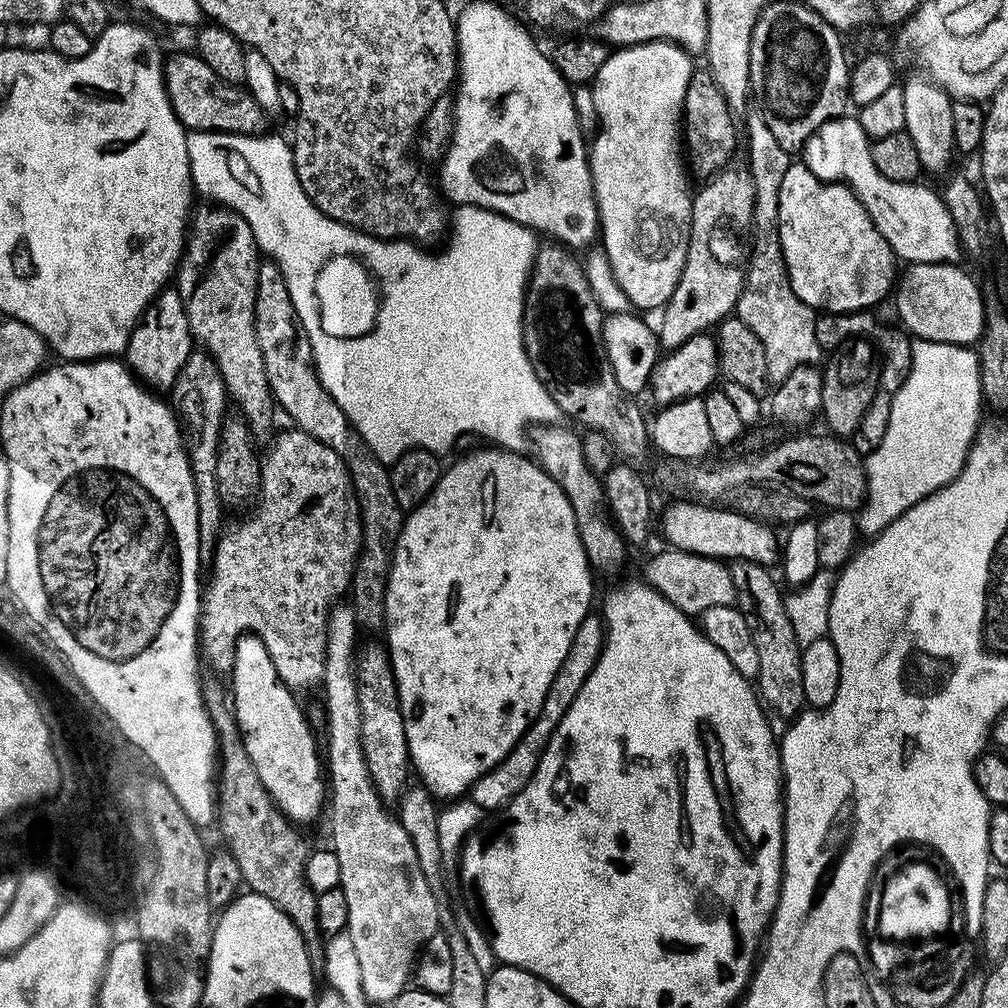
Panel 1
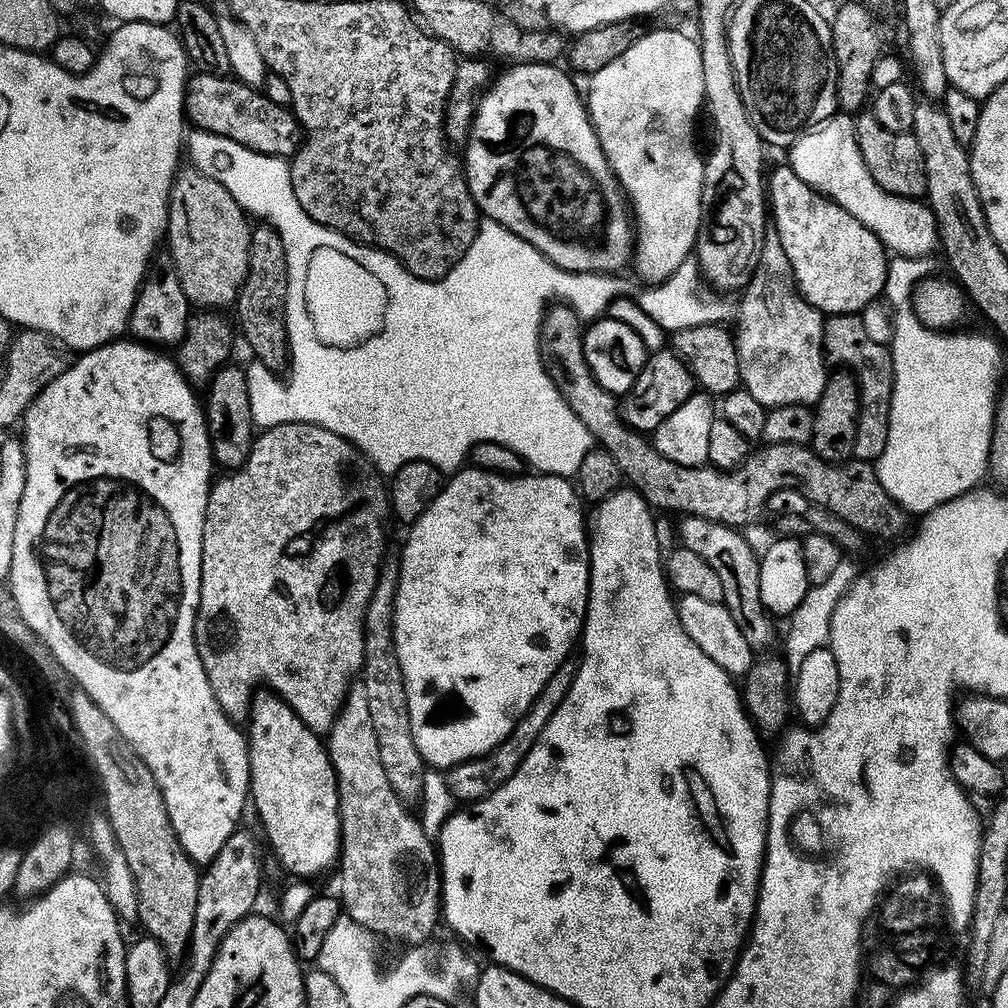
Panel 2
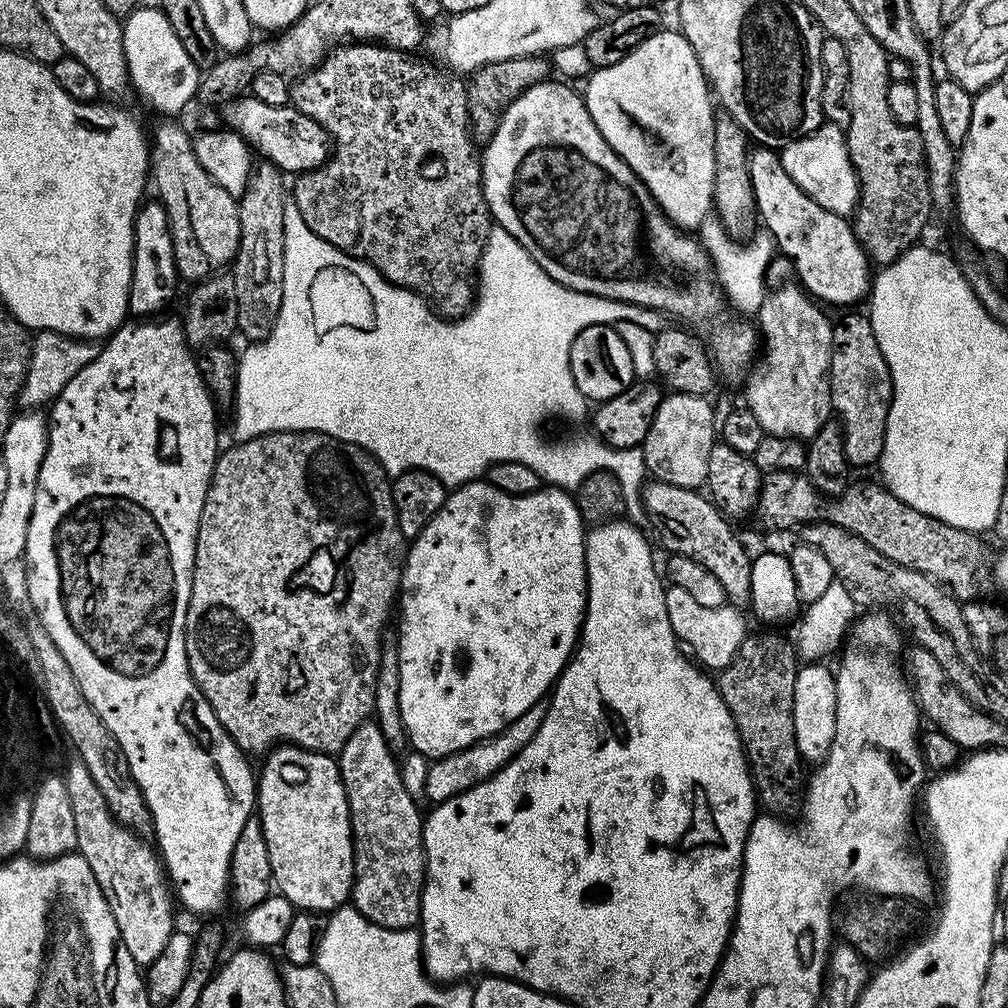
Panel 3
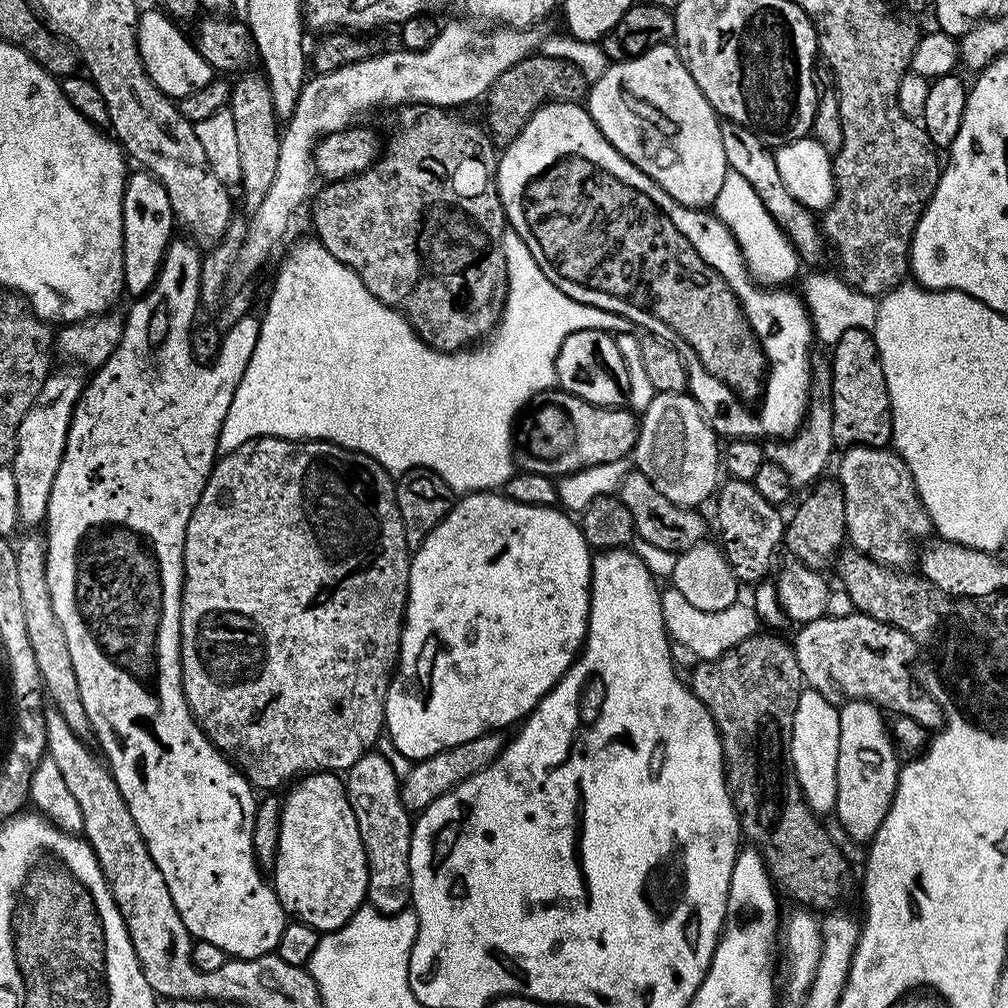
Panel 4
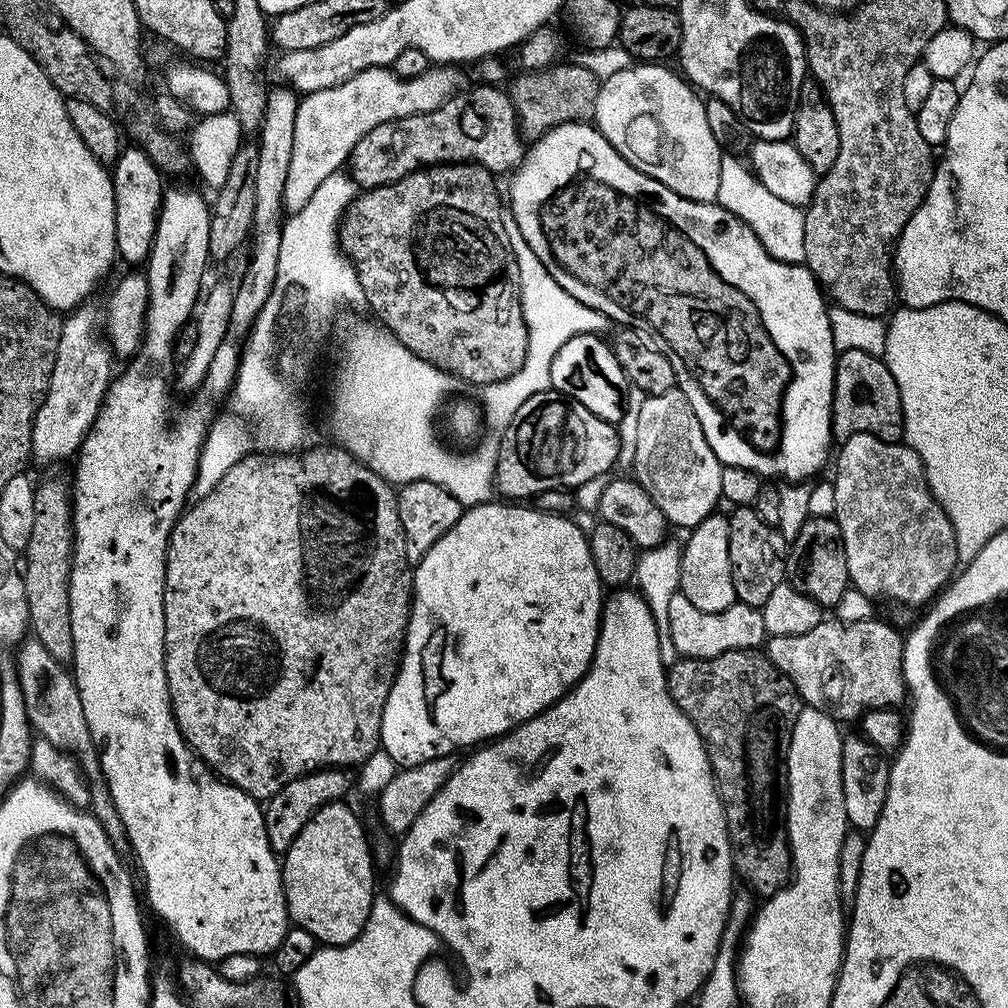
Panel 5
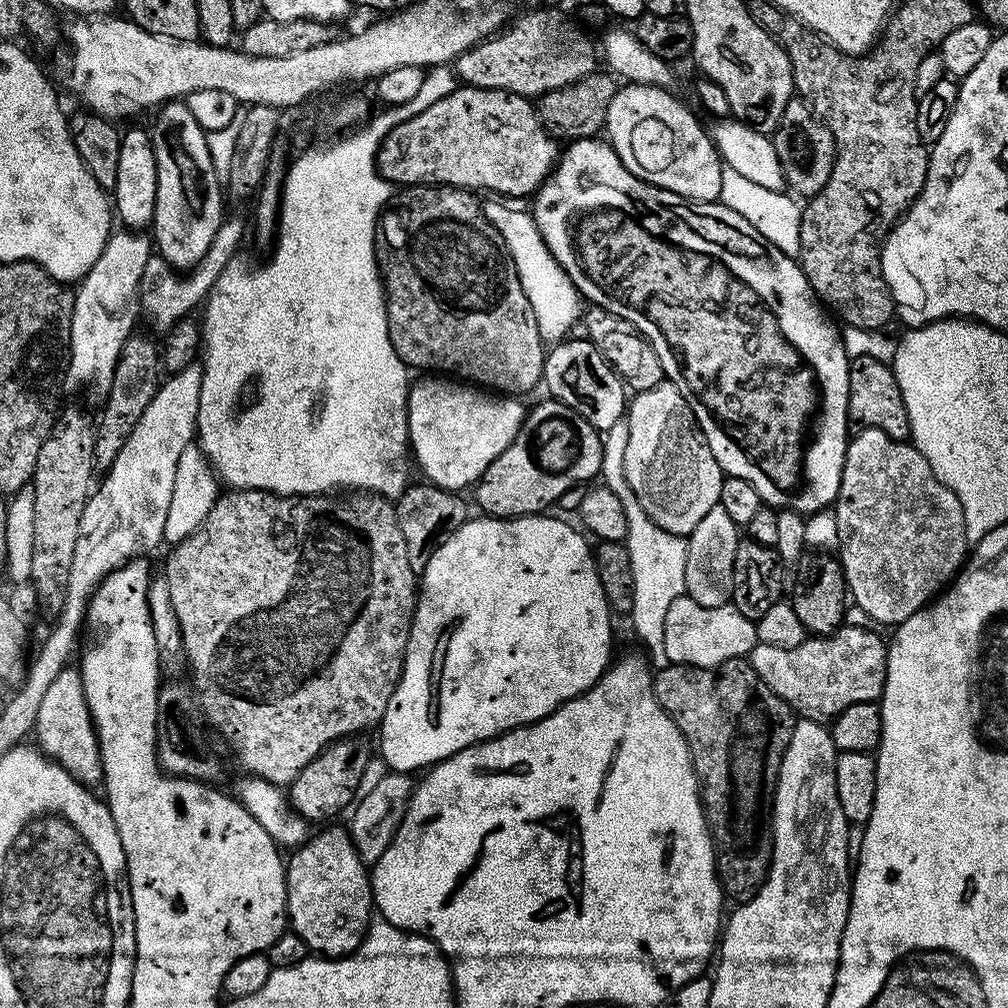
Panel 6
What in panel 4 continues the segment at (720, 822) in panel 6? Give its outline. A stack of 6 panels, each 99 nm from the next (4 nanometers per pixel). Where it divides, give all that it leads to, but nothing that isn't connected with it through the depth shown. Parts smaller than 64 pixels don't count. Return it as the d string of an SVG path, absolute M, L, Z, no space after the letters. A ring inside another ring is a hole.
M757 634L746 638L716 660L699 661L691 669L690 687L692 693L704 703L720 732L728 790L736 804L740 831L746 837L747 843L764 859L764 867L768 869L773 885L781 893L784 891L786 895L801 900L804 903L801 905L809 909L832 910L839 905L836 903L848 884L848 864L844 861L839 846L828 837L827 830L820 828L816 821L819 820L817 813L804 801L796 771L792 768L794 710L798 710L798 698L806 690L796 649L789 641L787 644L780 634L768 635L772 636Z

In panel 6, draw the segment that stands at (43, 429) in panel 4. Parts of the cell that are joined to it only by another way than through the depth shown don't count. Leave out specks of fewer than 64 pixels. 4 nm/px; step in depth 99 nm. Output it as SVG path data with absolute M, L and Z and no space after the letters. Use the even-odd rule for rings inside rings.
M136 230L113 231L102 254L98 254L98 262L94 262L79 281L77 288L80 289L75 289L68 358L62 373L63 383L65 380L72 388L84 388L89 384L99 398L108 395L122 346L134 332L132 323L137 313L128 311L137 303L142 270L154 255L153 241L145 236Z

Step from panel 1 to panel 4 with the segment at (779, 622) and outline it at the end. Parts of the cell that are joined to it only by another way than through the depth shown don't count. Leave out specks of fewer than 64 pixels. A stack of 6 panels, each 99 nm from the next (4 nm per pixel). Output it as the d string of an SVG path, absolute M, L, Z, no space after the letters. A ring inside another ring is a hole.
M629 470L622 478L618 495L622 506L626 506L626 510L630 514L635 535L639 539L641 536L652 548L661 548L664 552L679 554L701 543L707 537L704 535L708 532L708 524L704 521L703 511L683 508L670 502L670 498L662 498L662 494L658 494L658 490L654 490L654 482L650 482L650 478L646 478L646 474Z

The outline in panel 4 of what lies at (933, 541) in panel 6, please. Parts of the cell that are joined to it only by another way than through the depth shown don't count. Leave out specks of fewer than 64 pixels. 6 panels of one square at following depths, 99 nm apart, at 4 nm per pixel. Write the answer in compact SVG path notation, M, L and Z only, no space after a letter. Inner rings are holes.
M891 447L886 448L849 448L840 460L840 476L838 483L846 502L846 526L848 527L847 543L855 551L880 564L897 570L907 569L908 563L918 556L916 540L923 538L927 532L933 531L932 519L920 500L918 490L914 486L914 478L906 466L906 462Z

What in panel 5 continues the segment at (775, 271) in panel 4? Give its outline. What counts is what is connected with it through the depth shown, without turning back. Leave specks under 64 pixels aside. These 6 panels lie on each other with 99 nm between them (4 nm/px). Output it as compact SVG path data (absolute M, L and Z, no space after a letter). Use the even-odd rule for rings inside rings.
M724 154L720 158L718 170L718 194L715 203L721 204L730 214L734 214L766 246L774 258L787 264L804 264L804 214L797 205L782 202L762 186L762 182L747 163L744 164L736 154Z

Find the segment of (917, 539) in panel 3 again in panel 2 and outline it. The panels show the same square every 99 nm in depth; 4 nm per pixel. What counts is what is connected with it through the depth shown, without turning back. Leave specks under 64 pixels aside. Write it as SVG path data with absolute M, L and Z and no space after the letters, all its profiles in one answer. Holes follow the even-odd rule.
M556 302L545 311L544 319L540 321L540 358L544 361L544 368L548 377L556 384L562 398L582 418L582 426L590 430L593 441L603 451L614 458L614 462L620 467L620 475L636 493L643 498L653 509L670 510L675 514L689 515L706 518L708 521L716 521L728 527L746 528L746 525L754 523L761 514L764 514L770 494L774 494L783 488L798 490L806 499L812 500L818 506L830 510L838 518L857 531L867 534L874 532L882 538L892 538L900 535L906 528L907 512L886 494L882 482L876 477L875 467L869 461L849 458L843 464L831 464L812 451L808 444L764 444L760 449L749 451L744 463L738 468L721 470L711 466L682 466L676 462L670 462L656 449L655 443L648 444L641 433L633 430L629 424L625 424L620 417L617 397L611 392L602 390L598 382L592 376L590 366L586 362L584 354L584 332L582 321L571 306Z

